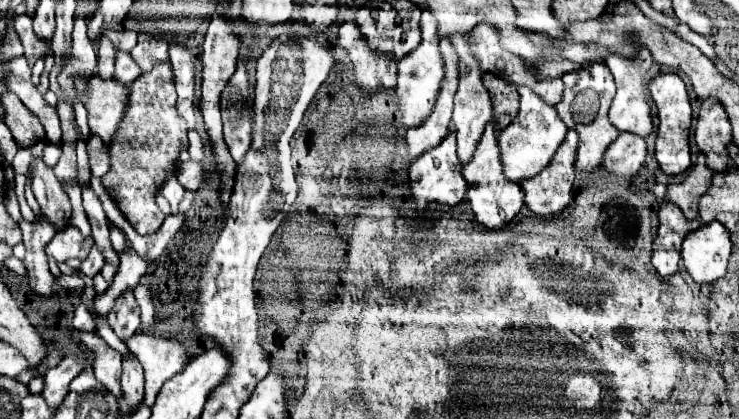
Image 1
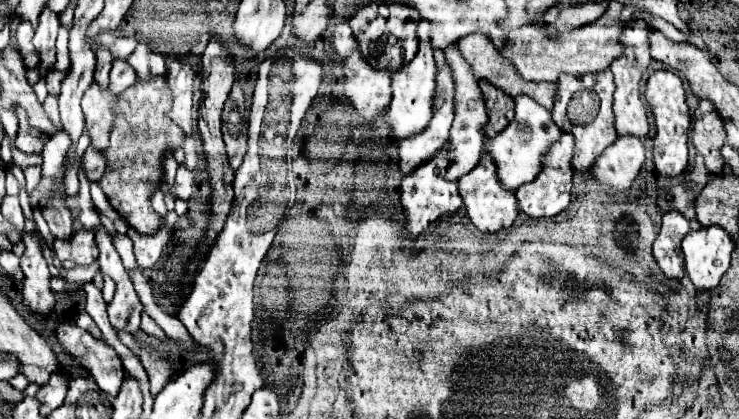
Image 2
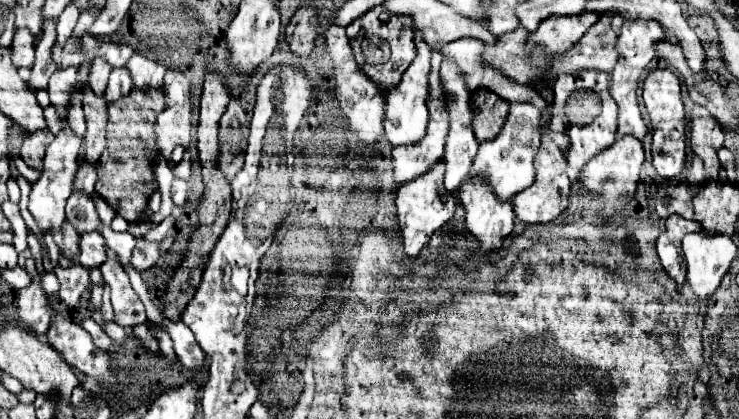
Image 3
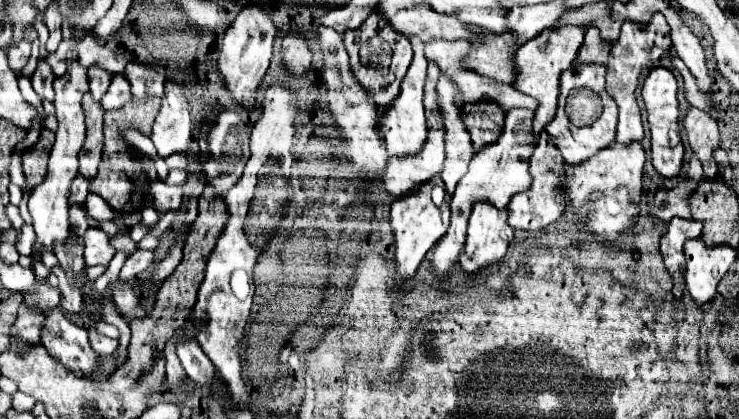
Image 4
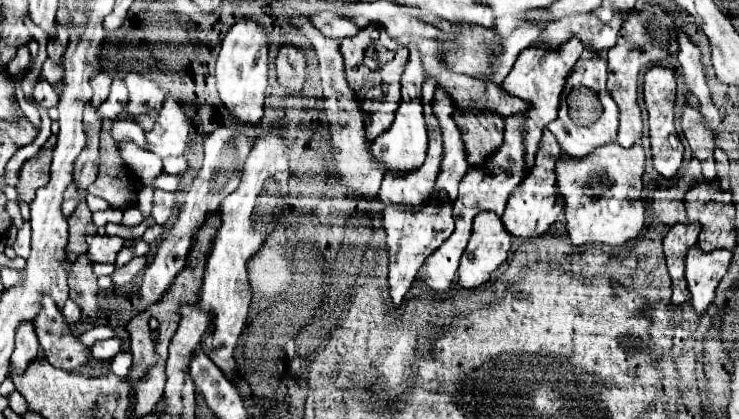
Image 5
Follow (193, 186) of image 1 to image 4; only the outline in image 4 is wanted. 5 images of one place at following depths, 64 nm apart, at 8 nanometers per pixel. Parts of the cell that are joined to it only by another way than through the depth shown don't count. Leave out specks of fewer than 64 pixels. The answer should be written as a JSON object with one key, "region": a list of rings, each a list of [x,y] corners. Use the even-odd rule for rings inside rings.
{"region":[[[152,182],[150,186],[150,194],[156,202],[156,210],[158,212],[164,212],[164,210],[176,210],[182,206],[182,186],[174,184],[174,186],[168,186],[168,184],[162,184],[162,182]]]}

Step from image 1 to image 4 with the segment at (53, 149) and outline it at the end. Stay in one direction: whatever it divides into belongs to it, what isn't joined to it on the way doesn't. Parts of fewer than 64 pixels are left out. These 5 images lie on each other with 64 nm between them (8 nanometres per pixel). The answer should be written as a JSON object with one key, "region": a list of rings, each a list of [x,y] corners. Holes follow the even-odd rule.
{"region":[[[76,64],[68,66],[68,72],[60,78],[54,80],[54,108],[56,108],[56,118],[58,118],[58,130],[56,130],[56,139],[50,156],[48,156],[48,174],[44,176],[42,184],[38,184],[32,192],[30,192],[30,200],[28,200],[28,210],[32,216],[32,226],[36,230],[36,250],[38,254],[42,252],[42,248],[54,250],[56,244],[64,244],[64,240],[68,238],[68,188],[72,184],[72,180],[78,174],[78,154],[80,148],[84,144],[84,114],[82,114],[82,94],[88,90],[88,76],[86,76],[86,68],[80,68]]]}

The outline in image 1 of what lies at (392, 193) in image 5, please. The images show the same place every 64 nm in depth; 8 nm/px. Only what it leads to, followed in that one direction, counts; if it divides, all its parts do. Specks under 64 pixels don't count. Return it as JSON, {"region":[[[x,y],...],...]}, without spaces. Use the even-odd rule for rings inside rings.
{"region":[[[448,36],[448,38],[442,38],[442,42],[440,42],[440,48],[442,48],[442,54],[444,54],[444,60],[446,60],[446,76],[444,76],[444,82],[442,82],[438,102],[436,102],[432,114],[428,116],[428,120],[424,124],[418,124],[416,128],[410,128],[406,132],[410,160],[416,160],[422,152],[440,144],[440,140],[446,136],[446,132],[450,128],[452,98],[456,94],[458,80],[460,80],[458,56],[456,56],[456,50],[454,50],[450,40],[452,38]]]}

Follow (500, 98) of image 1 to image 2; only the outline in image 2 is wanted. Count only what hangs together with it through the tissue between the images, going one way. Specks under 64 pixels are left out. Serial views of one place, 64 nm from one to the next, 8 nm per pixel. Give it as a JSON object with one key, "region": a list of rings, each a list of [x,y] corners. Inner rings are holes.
{"region":[[[480,80],[478,84],[484,92],[486,106],[488,106],[488,116],[490,116],[484,132],[486,132],[488,138],[492,138],[510,124],[510,120],[514,116],[514,98],[500,92],[500,88],[492,88],[492,84],[488,84],[488,80]]]}

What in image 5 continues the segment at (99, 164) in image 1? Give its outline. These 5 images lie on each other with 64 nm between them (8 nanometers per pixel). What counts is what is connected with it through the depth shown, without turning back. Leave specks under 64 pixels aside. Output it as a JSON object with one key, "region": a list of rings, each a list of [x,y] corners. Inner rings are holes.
{"region":[[[70,184],[66,188],[66,192],[64,192],[64,204],[62,204],[64,214],[66,216],[72,216],[72,212],[76,210],[76,204],[78,202],[80,202],[80,188],[76,188],[76,184]]]}

